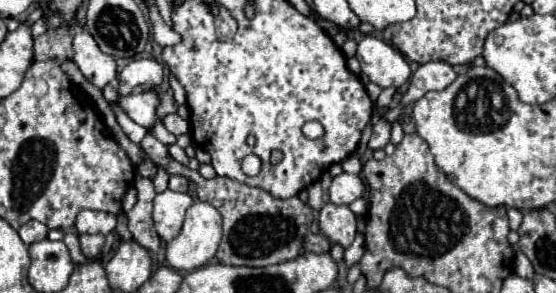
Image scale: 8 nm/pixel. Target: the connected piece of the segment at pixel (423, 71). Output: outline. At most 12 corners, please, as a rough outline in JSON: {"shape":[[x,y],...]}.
{"shape":[[445,61],[421,65],[401,105],[385,117],[397,121],[401,107],[429,91],[443,91],[455,81],[455,69]]}

